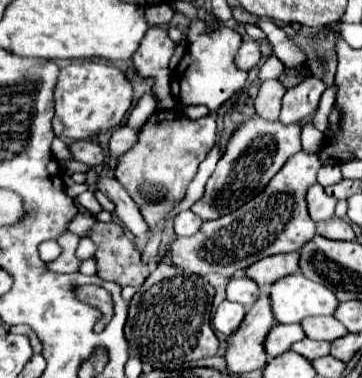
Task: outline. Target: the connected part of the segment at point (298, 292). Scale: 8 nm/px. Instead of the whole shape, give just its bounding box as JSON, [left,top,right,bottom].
[270,272,338,324]

